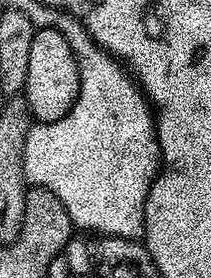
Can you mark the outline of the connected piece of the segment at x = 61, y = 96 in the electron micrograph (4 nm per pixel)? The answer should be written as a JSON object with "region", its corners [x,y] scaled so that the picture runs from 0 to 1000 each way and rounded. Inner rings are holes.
{"region":[[[261,94],[175,104],[142,169],[142,234],[123,255],[123,302],[104,342],[137,374],[137,399],[171,439],[270,439],[351,388],[379,327],[379,223],[332,173],[332,144],[294,129]]]}

